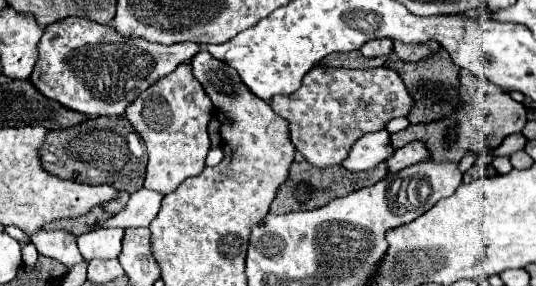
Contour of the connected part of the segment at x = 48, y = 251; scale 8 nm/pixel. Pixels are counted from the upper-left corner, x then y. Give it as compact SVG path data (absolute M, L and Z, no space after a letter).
M41 230L31 240L37 246L39 254L55 258L55 260L59 260L61 264L65 264L69 268L73 268L79 262L85 262L83 256L77 250L75 236L69 234L69 232L63 232L63 230L45 232L45 230Z

